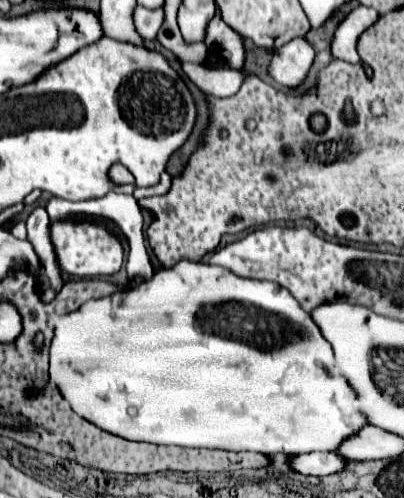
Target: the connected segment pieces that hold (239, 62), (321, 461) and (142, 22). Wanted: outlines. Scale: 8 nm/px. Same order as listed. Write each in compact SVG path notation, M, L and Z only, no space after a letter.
M216 15L210 25L208 25L208 35L206 35L206 45L210 51L218 51L218 55L230 63L232 69L242 69L244 59L246 59L246 47L244 39L234 33L222 19Z
M304 453L304 455L290 455L288 467L294 473L302 475L328 475L336 473L344 467L344 459L334 453Z
M136 5L136 13L134 13L134 23L136 23L136 31L138 35L142 35L144 41L152 41L158 33L158 29L162 27L164 21L164 11L152 11L146 7Z

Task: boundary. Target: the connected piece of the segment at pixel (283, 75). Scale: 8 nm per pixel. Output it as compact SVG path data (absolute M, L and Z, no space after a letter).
M296 37L284 43L284 47L278 47L274 51L274 57L270 63L270 75L282 87L294 89L306 79L306 73L312 61L314 61L312 45L306 39Z

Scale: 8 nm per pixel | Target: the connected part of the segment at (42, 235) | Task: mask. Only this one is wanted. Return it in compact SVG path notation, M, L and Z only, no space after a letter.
M36 207L28 221L26 221L26 229L28 229L28 241L34 245L38 257L40 257L40 265L42 265L42 273L48 275L52 289L58 293L64 285L62 281L62 273L56 261L56 253L54 247L50 243L50 219L44 207Z

